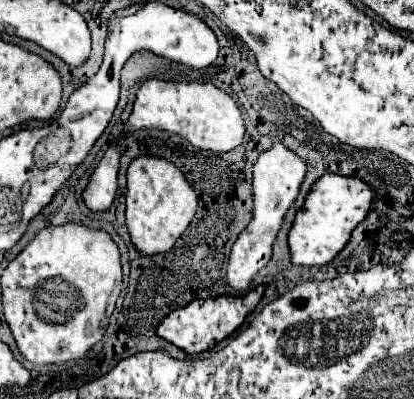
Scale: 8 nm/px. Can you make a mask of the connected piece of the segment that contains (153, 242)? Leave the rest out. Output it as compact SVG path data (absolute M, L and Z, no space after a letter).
M139 156L127 170L127 228L141 256L165 254L191 224L197 212L197 196L181 170L163 158Z

